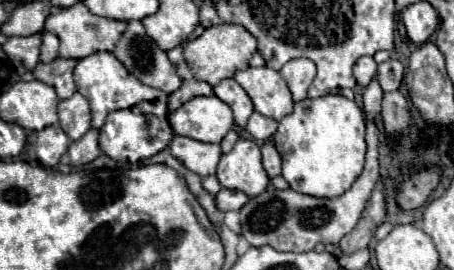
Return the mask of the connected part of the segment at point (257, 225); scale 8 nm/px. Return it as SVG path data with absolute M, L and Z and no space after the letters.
M377 77L371 79L369 87L363 91L363 105L367 115L367 161L361 177L353 183L349 191L335 199L317 199L311 195L303 195L291 189L279 191L271 189L257 197L251 197L245 207L241 207L241 235L253 245L271 245L277 251L311 251L317 243L339 243L343 235L347 235L359 221L361 211L379 179L379 161L377 161L377 147L379 147L379 129L375 127L373 119L381 113L381 99L383 89Z

